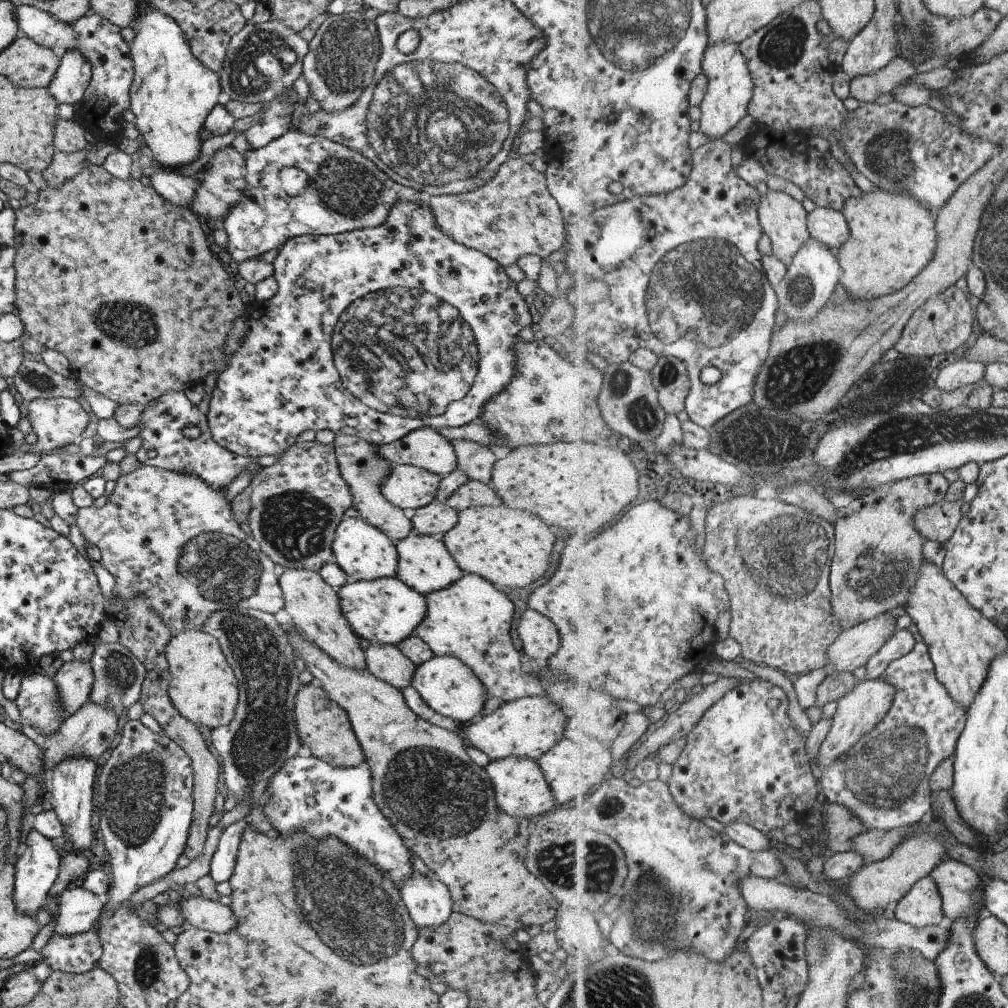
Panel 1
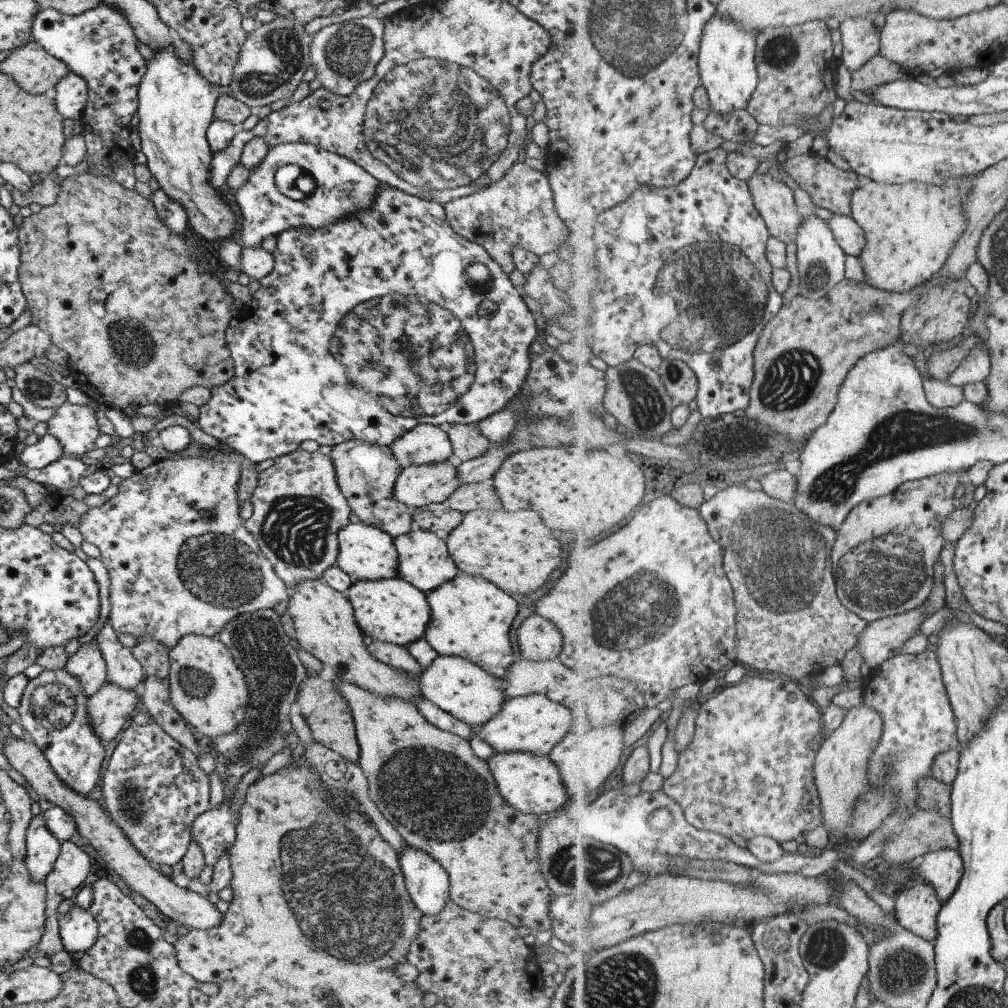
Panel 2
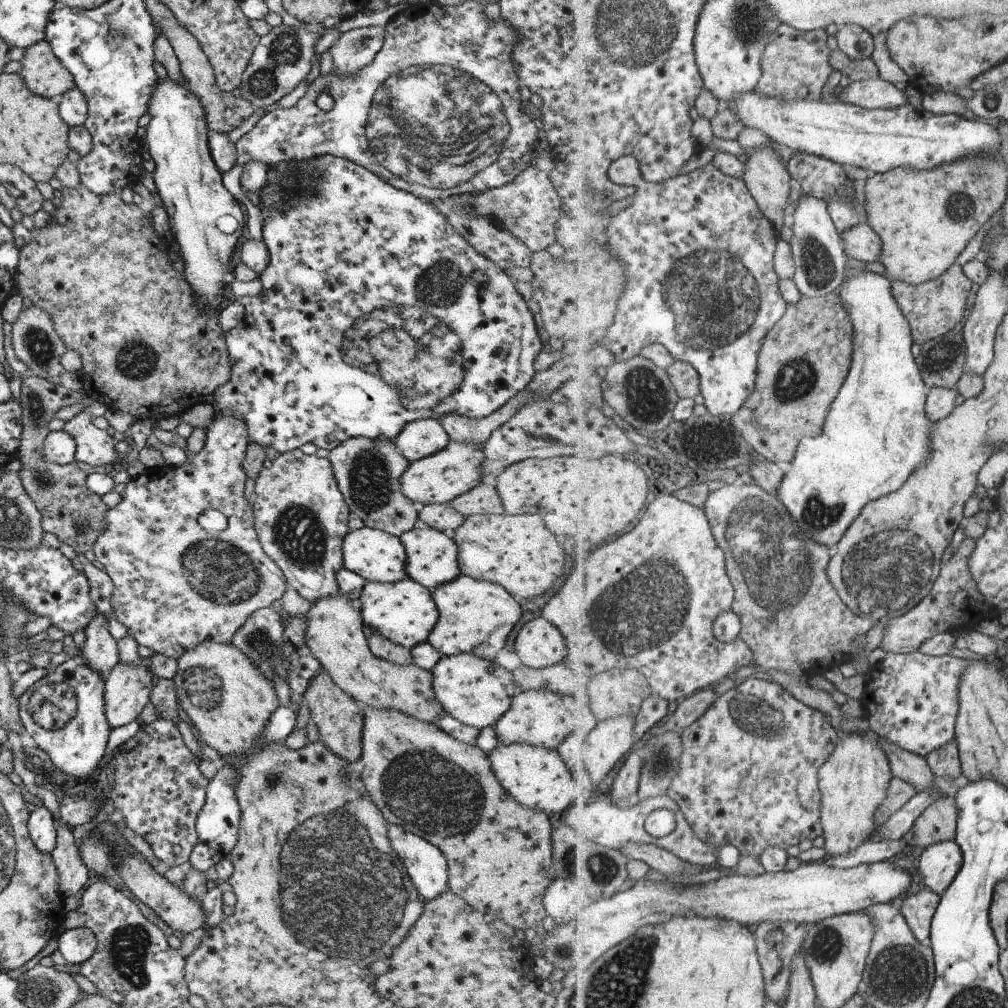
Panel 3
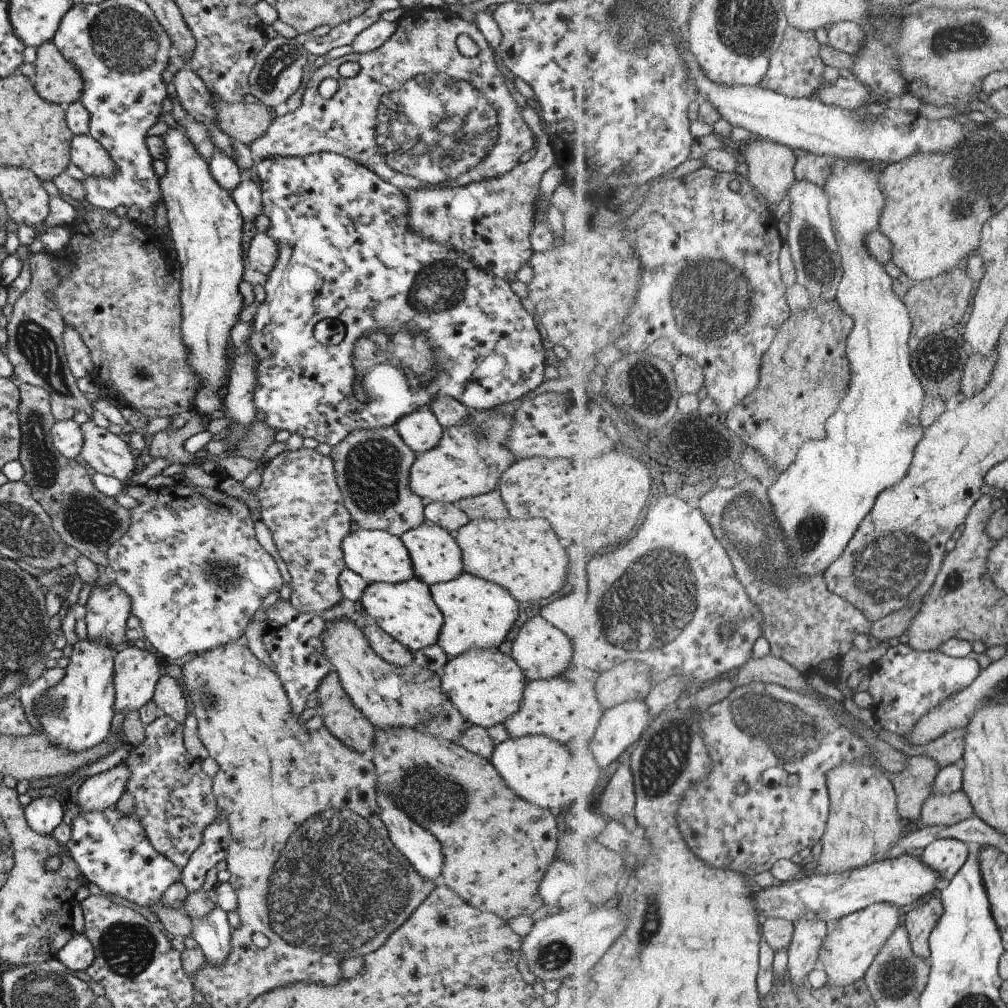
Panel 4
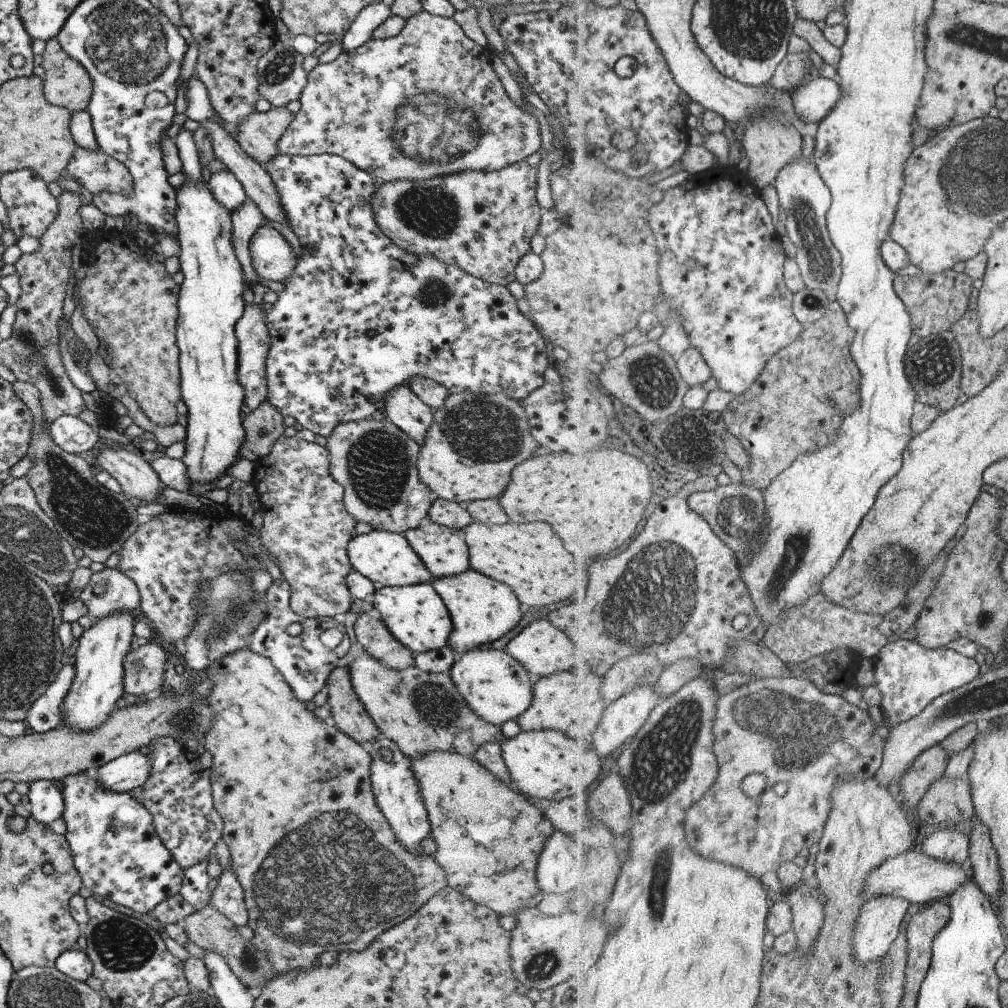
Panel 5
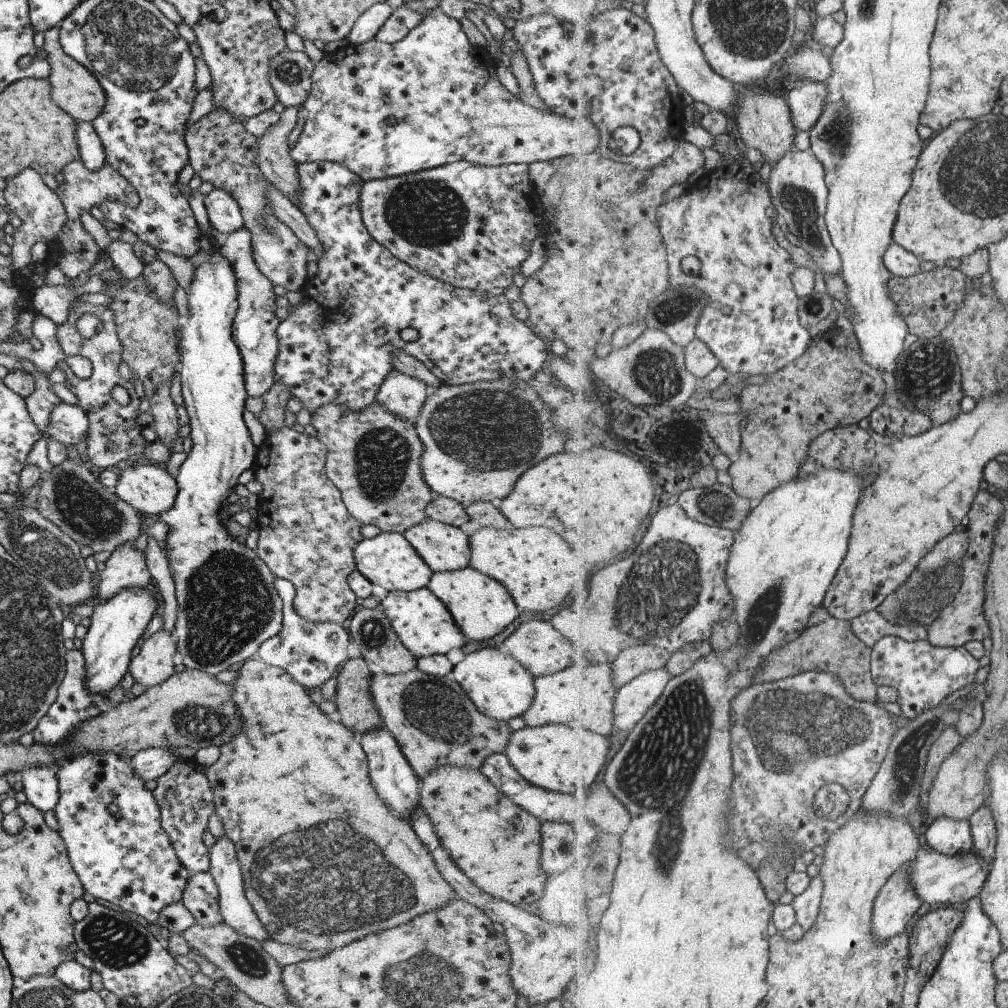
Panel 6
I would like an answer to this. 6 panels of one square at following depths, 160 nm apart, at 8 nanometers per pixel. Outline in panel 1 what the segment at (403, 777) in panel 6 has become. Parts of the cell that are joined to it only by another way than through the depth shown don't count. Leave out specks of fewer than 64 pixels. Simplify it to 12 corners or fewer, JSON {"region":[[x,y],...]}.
{"region":[[413,872],[398,891],[417,929],[452,911],[447,887]]}

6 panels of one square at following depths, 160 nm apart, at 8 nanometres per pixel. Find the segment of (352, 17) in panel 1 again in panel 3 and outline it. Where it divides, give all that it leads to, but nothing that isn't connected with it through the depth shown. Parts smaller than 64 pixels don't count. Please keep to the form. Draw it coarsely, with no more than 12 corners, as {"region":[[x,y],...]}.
{"region":[[382,26],[341,33],[327,52],[333,73],[352,75],[384,41]]}

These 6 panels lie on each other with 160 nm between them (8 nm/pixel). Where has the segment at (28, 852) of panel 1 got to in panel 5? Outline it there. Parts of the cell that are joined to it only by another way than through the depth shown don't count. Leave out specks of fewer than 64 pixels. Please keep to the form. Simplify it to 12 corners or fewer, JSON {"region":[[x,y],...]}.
{"region":[[53,781],[28,784],[29,814],[41,824],[62,815]]}

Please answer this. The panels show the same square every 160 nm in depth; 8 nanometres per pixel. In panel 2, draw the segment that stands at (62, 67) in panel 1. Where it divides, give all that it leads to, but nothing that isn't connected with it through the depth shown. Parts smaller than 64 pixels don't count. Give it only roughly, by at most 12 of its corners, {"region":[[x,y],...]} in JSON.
{"region":[[68,72],[51,95],[57,112],[79,120],[87,98],[86,82]]}

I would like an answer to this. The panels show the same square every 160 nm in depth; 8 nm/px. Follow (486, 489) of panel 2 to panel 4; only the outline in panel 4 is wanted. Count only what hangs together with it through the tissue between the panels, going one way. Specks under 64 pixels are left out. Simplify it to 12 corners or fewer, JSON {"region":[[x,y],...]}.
{"region":[[497,489],[459,499],[469,521],[508,516]]}

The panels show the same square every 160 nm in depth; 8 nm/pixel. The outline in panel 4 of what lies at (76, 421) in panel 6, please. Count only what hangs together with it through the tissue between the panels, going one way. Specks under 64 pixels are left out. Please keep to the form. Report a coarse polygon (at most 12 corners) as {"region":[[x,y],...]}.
{"region":[[72,419],[54,421],[50,439],[65,460],[80,454],[84,442]]}

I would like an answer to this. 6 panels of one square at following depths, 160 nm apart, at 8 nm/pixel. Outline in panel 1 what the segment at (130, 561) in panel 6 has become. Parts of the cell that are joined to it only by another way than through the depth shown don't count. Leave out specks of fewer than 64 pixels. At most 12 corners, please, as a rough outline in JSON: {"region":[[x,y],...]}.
{"region":[[87,659],[62,663],[52,679],[65,714],[88,701]]}

